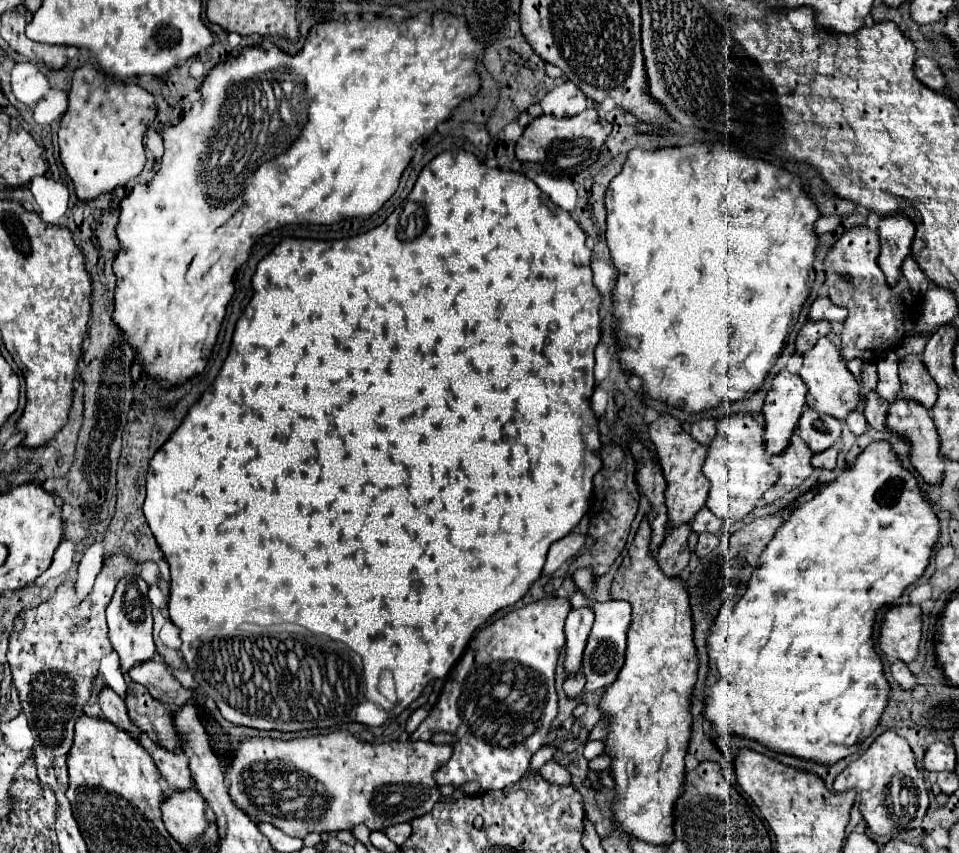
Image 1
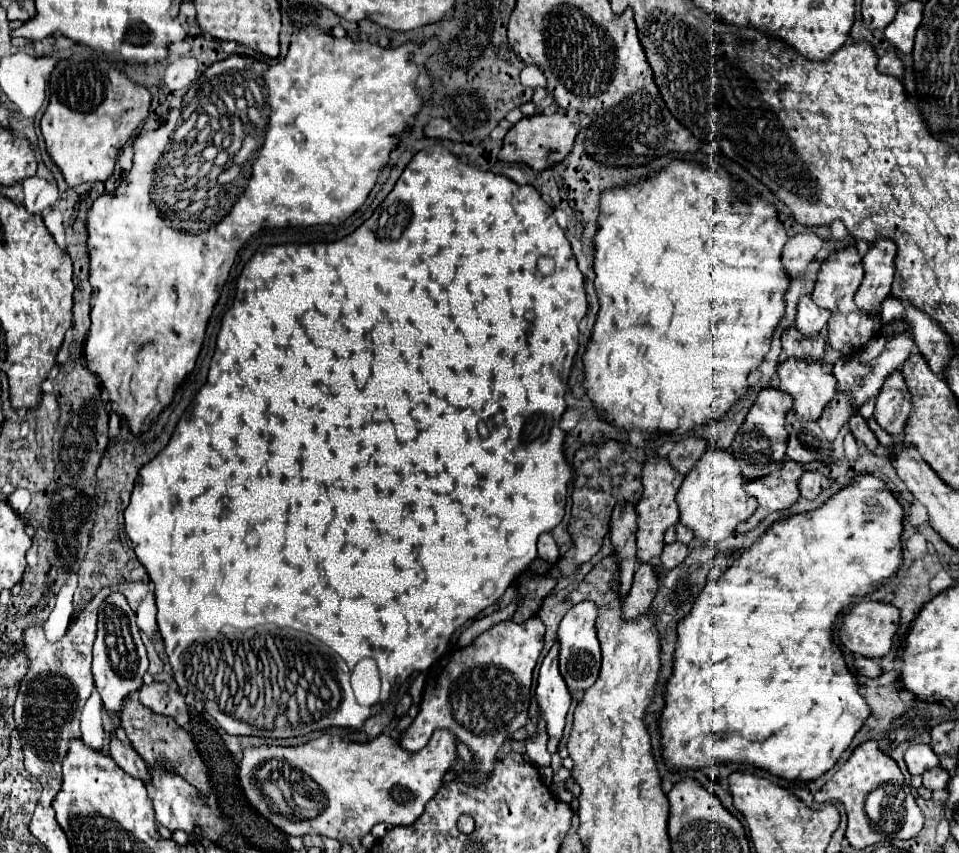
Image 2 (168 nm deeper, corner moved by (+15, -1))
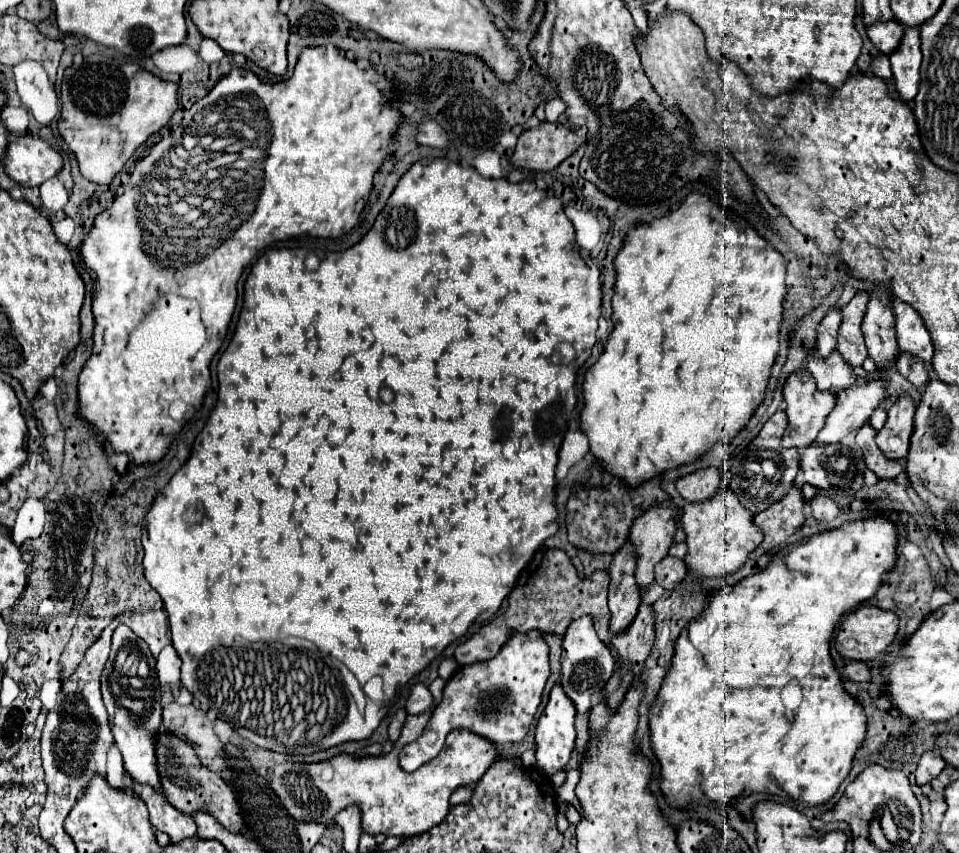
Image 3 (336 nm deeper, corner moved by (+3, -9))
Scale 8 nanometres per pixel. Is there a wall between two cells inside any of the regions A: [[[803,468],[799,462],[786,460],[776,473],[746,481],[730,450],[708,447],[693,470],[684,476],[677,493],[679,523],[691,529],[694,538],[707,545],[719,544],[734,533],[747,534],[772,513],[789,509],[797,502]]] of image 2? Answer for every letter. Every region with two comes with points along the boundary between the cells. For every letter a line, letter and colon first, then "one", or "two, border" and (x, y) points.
A: two, border (746, 481), (744, 489), (756, 500), (757, 504), (751, 515), (735, 528), (736, 532)

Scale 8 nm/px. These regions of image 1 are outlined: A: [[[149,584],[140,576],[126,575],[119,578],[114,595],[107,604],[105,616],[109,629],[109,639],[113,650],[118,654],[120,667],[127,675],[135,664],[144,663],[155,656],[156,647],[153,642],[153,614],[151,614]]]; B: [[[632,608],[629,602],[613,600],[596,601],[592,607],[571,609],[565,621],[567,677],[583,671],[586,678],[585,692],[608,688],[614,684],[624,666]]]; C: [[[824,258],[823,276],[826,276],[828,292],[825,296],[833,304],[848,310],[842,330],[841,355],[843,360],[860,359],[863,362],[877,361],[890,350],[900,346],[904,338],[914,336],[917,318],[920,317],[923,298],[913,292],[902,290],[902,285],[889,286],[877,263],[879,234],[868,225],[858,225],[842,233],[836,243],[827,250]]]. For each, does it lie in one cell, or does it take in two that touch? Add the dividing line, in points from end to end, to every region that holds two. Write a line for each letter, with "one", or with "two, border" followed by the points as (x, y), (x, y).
A: one
B: two, border (592, 607), (595, 617), (582, 652), (580, 663), (582, 669)
C: one

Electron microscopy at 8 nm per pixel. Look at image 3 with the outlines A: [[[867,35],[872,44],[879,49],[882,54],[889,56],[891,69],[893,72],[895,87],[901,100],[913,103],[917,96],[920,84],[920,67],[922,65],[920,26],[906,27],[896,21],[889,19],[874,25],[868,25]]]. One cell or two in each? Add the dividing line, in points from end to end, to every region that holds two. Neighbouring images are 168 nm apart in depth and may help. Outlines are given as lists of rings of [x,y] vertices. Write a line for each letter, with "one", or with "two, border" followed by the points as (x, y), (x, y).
A: two, border (906, 27), (899, 43), (889, 55)

